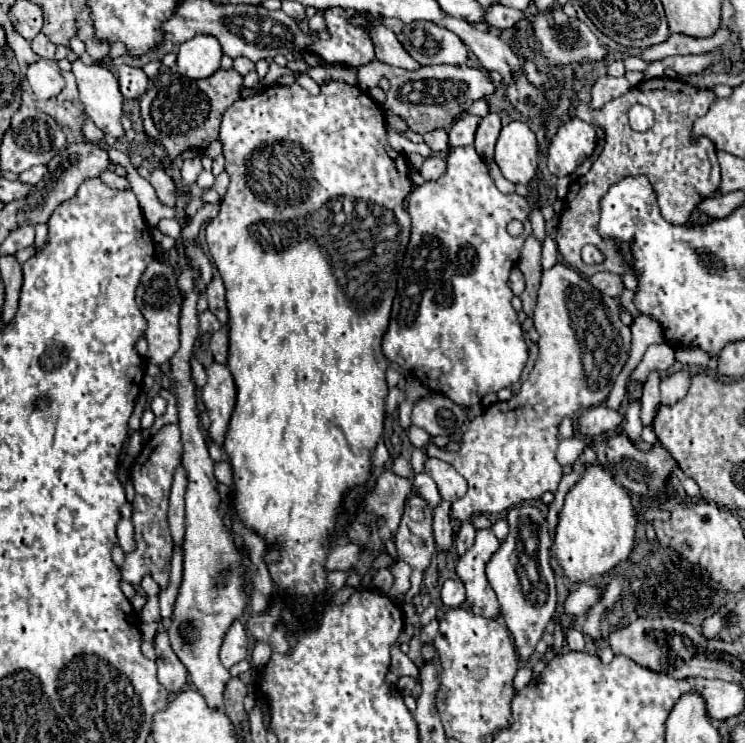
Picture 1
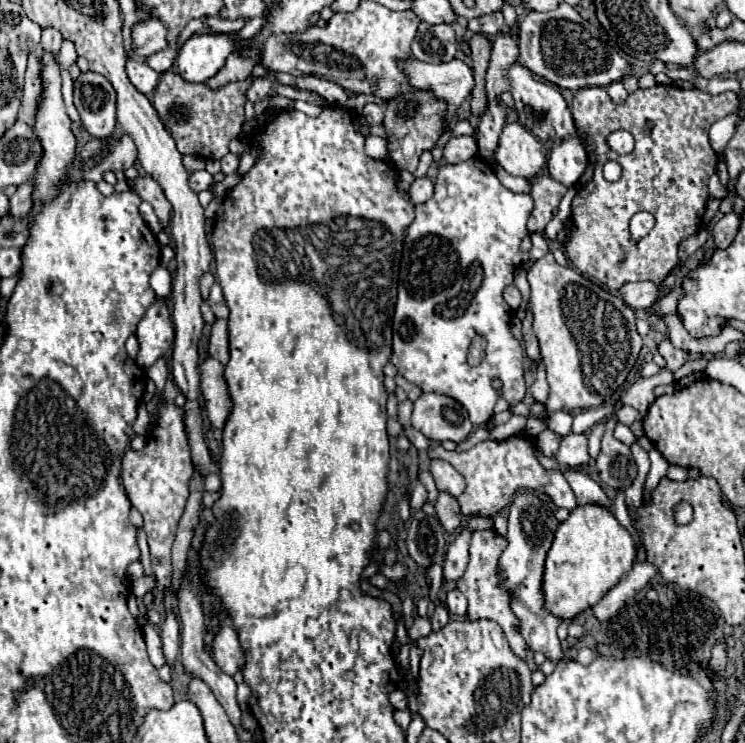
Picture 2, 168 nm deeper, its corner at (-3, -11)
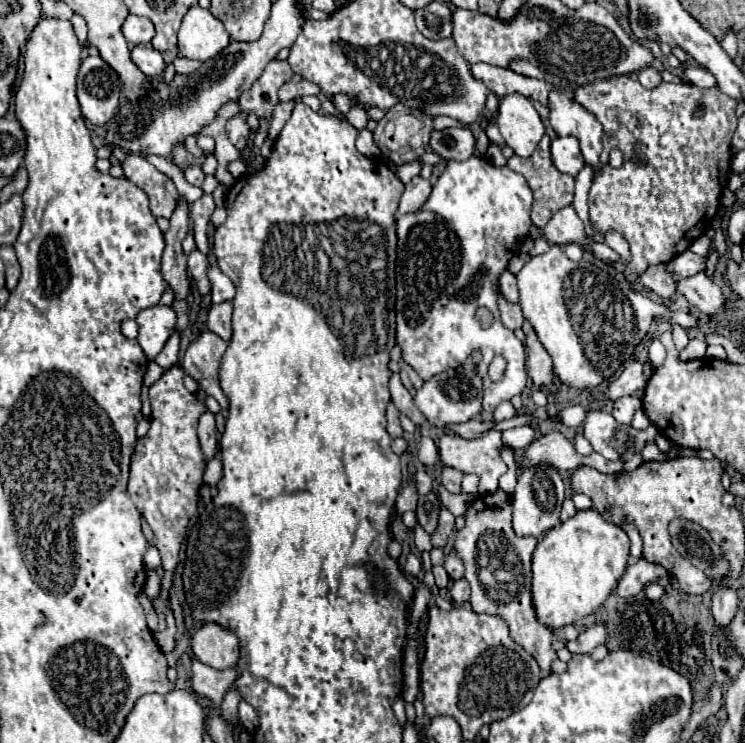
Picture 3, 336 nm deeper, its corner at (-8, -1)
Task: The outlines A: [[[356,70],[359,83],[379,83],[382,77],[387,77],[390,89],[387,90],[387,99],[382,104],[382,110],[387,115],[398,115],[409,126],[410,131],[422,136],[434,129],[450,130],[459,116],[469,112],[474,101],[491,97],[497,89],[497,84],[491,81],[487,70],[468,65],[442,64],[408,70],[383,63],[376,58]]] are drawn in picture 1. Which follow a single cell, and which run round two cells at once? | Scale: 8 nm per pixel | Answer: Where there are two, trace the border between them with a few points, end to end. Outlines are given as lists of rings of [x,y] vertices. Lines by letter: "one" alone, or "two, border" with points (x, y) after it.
A: one

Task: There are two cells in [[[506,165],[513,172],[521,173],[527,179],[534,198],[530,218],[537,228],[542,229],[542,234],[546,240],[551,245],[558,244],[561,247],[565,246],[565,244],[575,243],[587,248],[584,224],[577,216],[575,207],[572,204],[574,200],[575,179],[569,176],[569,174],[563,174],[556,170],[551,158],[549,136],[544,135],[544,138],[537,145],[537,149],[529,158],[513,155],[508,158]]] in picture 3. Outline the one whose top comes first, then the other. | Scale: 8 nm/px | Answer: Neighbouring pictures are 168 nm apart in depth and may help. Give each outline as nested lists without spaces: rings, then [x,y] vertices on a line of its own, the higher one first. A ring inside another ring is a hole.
[[[544,135],[544,138],[537,145],[537,149],[529,158],[513,155],[508,158],[506,165],[513,172],[521,173],[527,179],[528,186],[531,187],[534,202],[530,218],[537,228],[543,229],[557,210],[561,210],[561,208],[573,203],[575,179],[569,174],[563,174],[556,170],[551,158],[549,136]]]
[[[573,204],[557,210],[553,217],[549,219],[546,226],[542,229],[542,234],[550,244],[565,244],[575,243],[587,248],[587,236],[582,220],[577,216]]]

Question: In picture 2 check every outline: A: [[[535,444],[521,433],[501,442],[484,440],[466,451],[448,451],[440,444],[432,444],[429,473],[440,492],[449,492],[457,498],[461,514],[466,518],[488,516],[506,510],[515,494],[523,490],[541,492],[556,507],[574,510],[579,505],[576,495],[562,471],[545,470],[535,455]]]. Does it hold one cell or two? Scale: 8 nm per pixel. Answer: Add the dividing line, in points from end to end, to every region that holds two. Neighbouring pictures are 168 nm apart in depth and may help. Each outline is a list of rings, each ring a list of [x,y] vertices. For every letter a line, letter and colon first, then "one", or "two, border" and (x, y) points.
A: two, border (432, 459), (435, 457), (441, 458), (449, 462), (461, 473), (466, 485), (457, 499)

